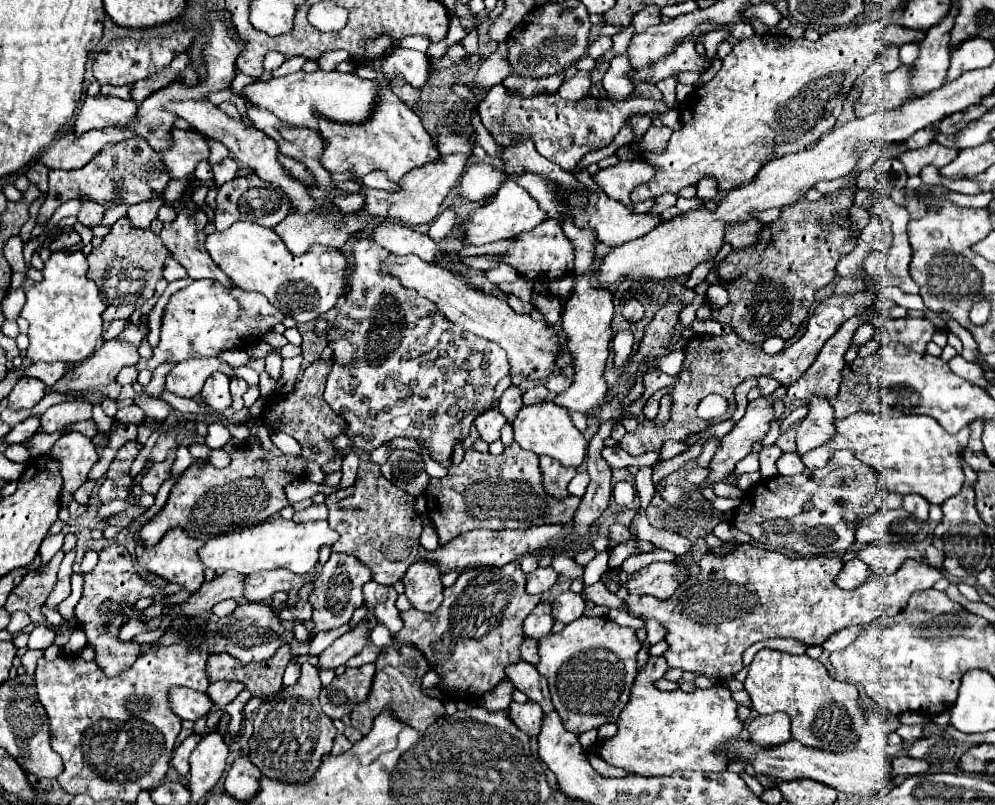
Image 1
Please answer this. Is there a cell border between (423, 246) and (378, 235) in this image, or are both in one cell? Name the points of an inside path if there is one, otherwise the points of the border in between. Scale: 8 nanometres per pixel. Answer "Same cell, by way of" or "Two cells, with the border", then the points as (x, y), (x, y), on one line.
Same cell, by way of (402, 244)

